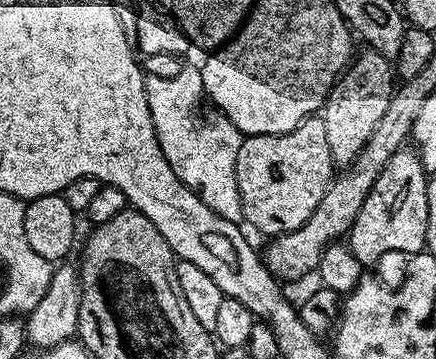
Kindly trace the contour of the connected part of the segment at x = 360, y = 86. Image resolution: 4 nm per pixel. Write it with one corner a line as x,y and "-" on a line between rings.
360,49
347,63
346,70
335,81
335,87
327,93
321,117
325,124
325,137
329,140
331,161
336,167
345,168
365,148
373,128
381,120
393,93
393,66
381,52

